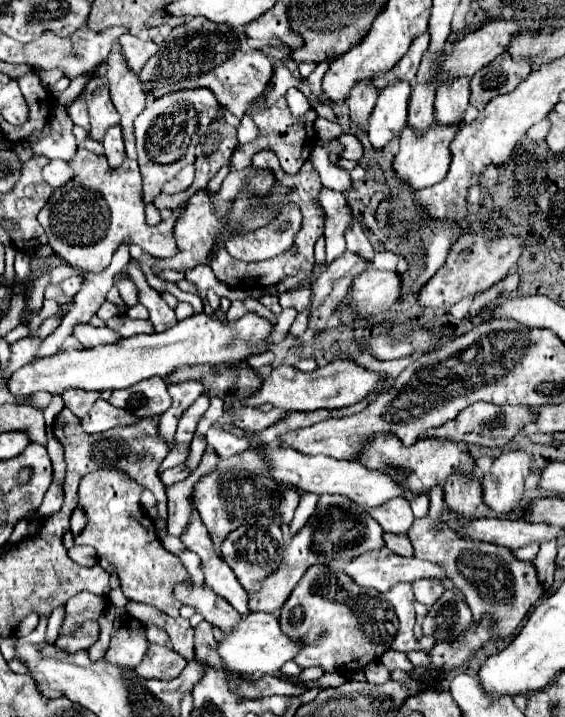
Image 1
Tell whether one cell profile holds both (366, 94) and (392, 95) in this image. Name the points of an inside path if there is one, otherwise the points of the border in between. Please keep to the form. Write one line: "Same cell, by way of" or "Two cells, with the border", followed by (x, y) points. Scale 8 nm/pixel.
Two cells, with the border (366, 131), (369, 116), (371, 115), (371, 112), (373, 112), (373, 108), (377, 103), (378, 91)

